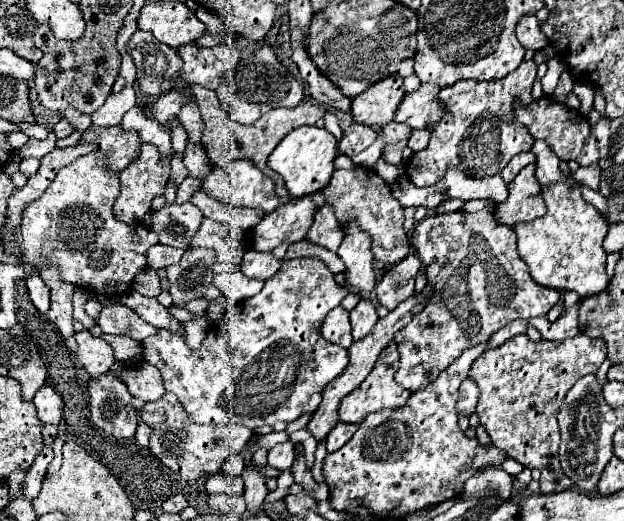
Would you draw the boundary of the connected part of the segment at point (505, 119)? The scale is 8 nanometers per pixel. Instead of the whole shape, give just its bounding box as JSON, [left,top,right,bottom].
[406,60,536,188]

